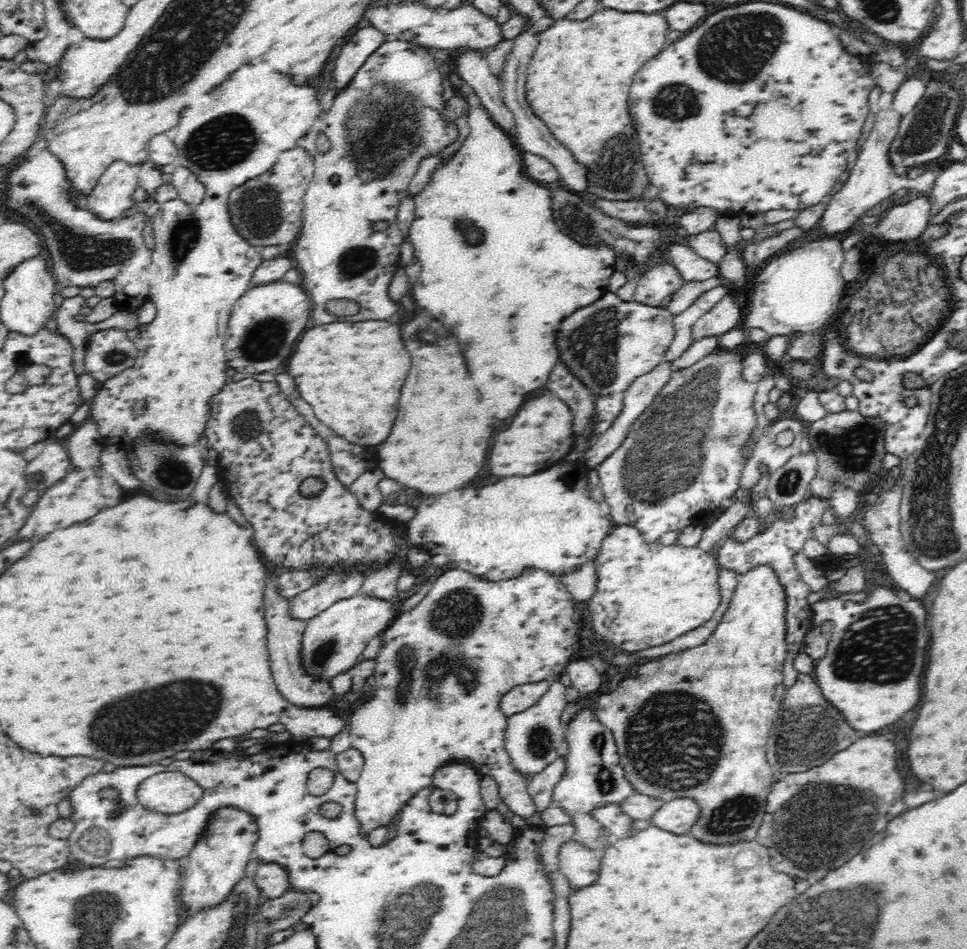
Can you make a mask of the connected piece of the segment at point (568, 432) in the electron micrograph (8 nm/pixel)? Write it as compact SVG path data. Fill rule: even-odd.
M554 395L534 398L522 406L508 430L494 436L486 466L494 476L532 476L560 463L572 452L576 440L574 413L570 405Z

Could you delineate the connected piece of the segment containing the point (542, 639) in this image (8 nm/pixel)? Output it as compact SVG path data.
M526 567L524 572L520 574L520 576L516 576L516 578L510 578L510 580L502 580L502 582L484 582L484 580L480 580L480 578L476 578L476 576L472 576L472 574L468 574L468 572L464 572L464 570L450 570L450 572L445 572L440 576L440 578L436 578L433 584L431 584L431 588L428 591L428 594L420 601L416 606L412 606L411 609L402 612L398 617L393 619L391 625L381 634L383 638L383 645L380 647L378 656L375 658L375 672L373 674L374 683L376 683L376 687L374 688L374 695L370 700L364 702L359 708L354 710L353 714L349 718L349 723L347 724L348 733L350 733L350 741L351 747L356 748L363 756L365 760L365 764L363 770L361 771L358 780L356 781L356 787L358 787L358 796L357 798L357 809L356 809L356 817L360 819L360 823L362 823L362 833L369 834L374 830L374 828L378 828L378 826L387 825L392 822L394 816L400 812L406 806L406 802L412 798L415 793L417 793L420 788L428 788L428 786L432 788L436 788L433 786L433 775L440 766L444 766L448 761L452 759L458 759L458 761L468 761L471 766L474 766L479 772L480 775L488 775L494 778L498 783L498 794L502 801L502 807L509 813L516 813L523 817L534 816L536 812L538 812L538 806L535 804L535 801L530 797L530 793L528 792L527 786L528 783L521 776L520 772L516 771L513 768L513 761L509 756L509 751L505 746L505 734L506 728L508 727L508 718L509 716L502 711L502 707L500 706L500 702L502 698L504 698L504 694L506 692L510 692L514 688L514 686L520 686L522 684L530 684L534 682L540 682L541 680L551 681L557 679L562 673L566 671L567 665L572 660L572 656L576 656L574 654L574 646L576 646L576 634L578 634L578 624L574 622L574 597L572 597L572 593L570 590L566 588L566 585L561 581L561 577L557 577L552 573L548 574L547 570L538 567Z

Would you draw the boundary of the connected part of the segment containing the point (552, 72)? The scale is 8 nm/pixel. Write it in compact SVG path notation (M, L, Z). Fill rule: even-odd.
M602 7L594 14L588 16L585 19L569 19L561 18L556 21L552 21L544 30L538 31L536 38L538 38L538 46L530 66L528 68L527 82L526 82L526 98L530 107L534 113L540 117L546 126L550 129L552 134L555 134L558 139L566 148L570 149L574 153L574 157L578 159L578 162L586 165L590 168L591 172L588 174L590 179L590 190L588 192L605 198L606 200L628 200L644 194L647 187L649 187L648 176L644 170L644 162L642 162L642 152L640 152L640 140L638 140L638 134L636 134L636 128L634 128L634 122L630 118L630 112L628 112L628 94L630 94L630 86L634 82L634 74L644 66L644 63L649 62L659 52L664 50L664 44L666 44L666 36L670 31L670 25L668 25L668 19L662 13L650 13L643 12L630 12L616 10L614 7Z

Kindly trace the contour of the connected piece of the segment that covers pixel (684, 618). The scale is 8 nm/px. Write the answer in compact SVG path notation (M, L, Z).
M630 524L616 525L609 538L602 544L600 556L594 560L598 584L596 594L588 602L588 610L592 614L592 624L598 634L608 638L614 646L626 652L639 652L652 646L660 646L702 626L712 620L718 610L720 595L720 564L715 546L702 549L701 546L680 546L680 544L660 544L645 541L642 531Z

